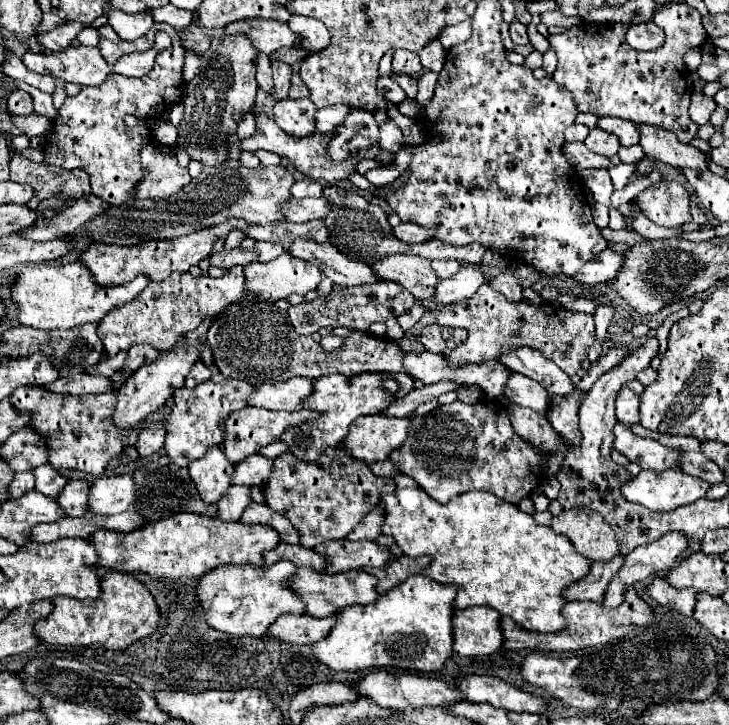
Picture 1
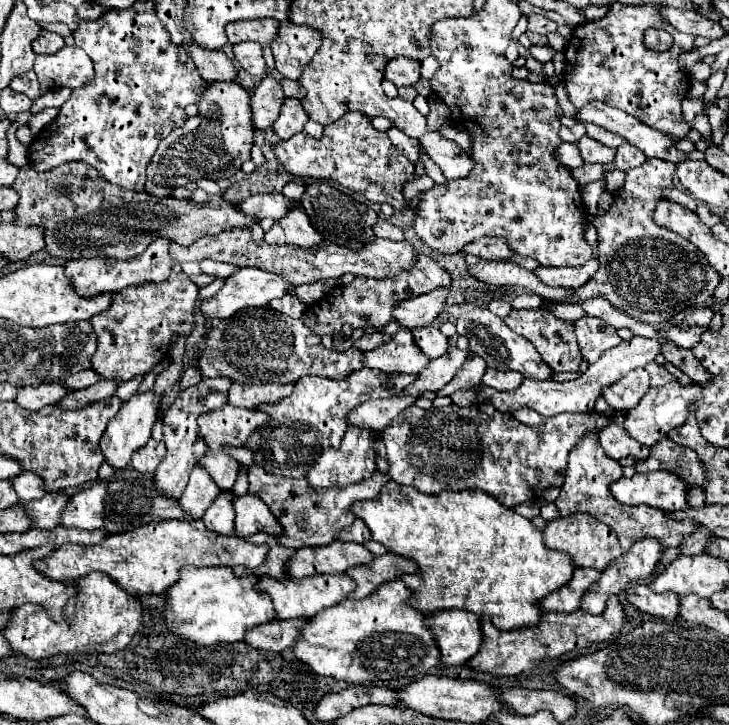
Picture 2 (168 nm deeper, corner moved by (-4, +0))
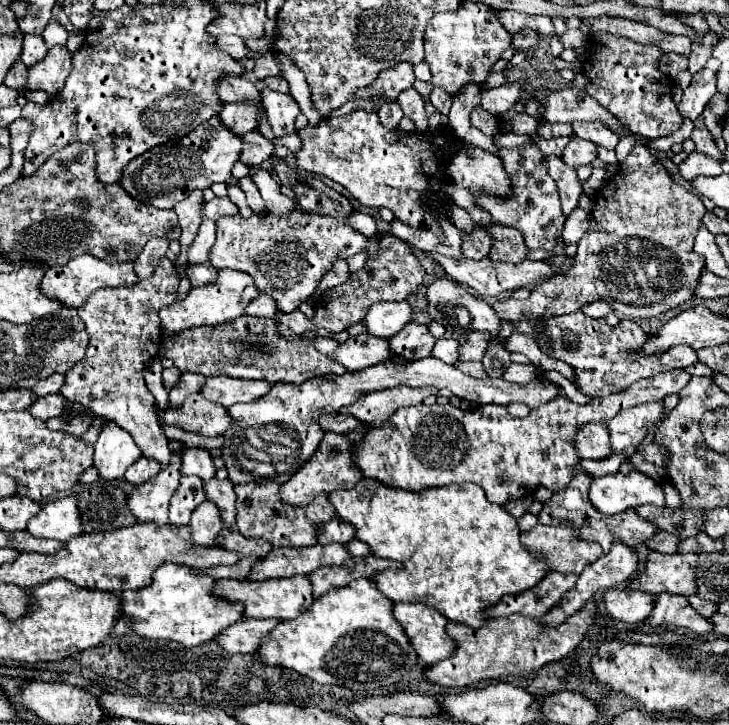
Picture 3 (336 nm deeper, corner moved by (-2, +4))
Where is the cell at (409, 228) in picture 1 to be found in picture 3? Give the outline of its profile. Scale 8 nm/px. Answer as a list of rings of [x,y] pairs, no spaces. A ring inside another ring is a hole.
[[[355,212],[347,218],[347,224],[351,224],[357,232],[365,234],[365,236],[377,236],[379,230],[377,230],[377,220],[371,216],[371,214],[365,214],[365,212]]]

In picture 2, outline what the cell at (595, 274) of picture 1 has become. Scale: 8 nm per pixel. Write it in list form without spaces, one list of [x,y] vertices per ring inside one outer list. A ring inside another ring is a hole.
[[[591,258],[583,266],[561,266],[561,268],[545,268],[537,266],[533,274],[547,286],[561,286],[561,288],[577,288],[583,286],[597,270],[597,258]]]

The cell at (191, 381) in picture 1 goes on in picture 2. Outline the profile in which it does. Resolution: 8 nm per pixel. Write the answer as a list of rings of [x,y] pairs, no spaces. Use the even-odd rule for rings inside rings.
[[[187,366],[185,368],[185,372],[183,372],[183,376],[181,376],[181,380],[179,380],[179,386],[181,388],[189,388],[189,386],[193,386],[193,384],[197,384],[197,380],[201,378],[201,374],[199,374],[199,370],[195,368],[195,366]]]

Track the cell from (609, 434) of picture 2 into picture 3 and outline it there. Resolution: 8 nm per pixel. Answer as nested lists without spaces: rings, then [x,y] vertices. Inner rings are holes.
[[[585,424],[579,428],[579,434],[575,438],[575,448],[581,458],[589,460],[603,460],[613,454],[609,446],[609,434],[607,424]]]

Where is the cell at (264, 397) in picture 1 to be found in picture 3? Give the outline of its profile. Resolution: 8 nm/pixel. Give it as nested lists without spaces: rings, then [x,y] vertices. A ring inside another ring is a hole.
[[[213,376],[207,378],[201,394],[211,400],[217,402],[221,406],[231,406],[235,402],[253,402],[255,398],[267,394],[267,390],[271,390],[273,384],[263,382],[263,380],[237,380],[237,378],[227,378],[227,376]]]

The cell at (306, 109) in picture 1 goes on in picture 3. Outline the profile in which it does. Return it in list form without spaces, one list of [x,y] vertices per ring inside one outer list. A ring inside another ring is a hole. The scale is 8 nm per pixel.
[[[265,88],[261,92],[261,100],[267,112],[269,126],[273,128],[275,136],[287,136],[295,132],[295,118],[299,116],[301,110],[295,98],[291,98],[291,94],[281,94]]]

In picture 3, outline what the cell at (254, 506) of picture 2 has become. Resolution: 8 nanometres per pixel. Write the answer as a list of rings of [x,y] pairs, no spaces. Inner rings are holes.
[[[209,480],[205,482],[207,498],[215,504],[219,504],[221,518],[227,528],[235,528],[235,492],[233,492],[233,482],[227,480]]]

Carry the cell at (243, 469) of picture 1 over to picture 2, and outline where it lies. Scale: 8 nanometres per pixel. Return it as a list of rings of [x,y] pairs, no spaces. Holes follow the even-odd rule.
[[[207,450],[205,456],[199,460],[199,466],[209,472],[209,476],[215,480],[215,484],[221,490],[231,490],[239,472],[239,462],[233,460],[225,452],[213,452]]]

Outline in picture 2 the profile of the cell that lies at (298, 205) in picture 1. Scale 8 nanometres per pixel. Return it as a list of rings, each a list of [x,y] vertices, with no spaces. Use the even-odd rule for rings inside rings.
[[[277,192],[277,194],[247,196],[245,200],[241,200],[237,204],[237,210],[241,210],[247,216],[253,216],[257,220],[263,220],[263,218],[277,220],[277,218],[281,218],[281,214],[285,214],[285,210],[289,210],[289,206],[295,206],[295,202]]]

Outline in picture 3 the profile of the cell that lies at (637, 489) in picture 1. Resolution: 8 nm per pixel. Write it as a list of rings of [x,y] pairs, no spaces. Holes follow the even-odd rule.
[[[637,470],[593,478],[589,498],[603,514],[619,514],[641,504],[665,506],[665,492],[657,480]]]

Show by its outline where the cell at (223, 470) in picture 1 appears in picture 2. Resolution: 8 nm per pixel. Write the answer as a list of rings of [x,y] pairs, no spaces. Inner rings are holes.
[[[195,466],[183,496],[179,498],[181,508],[187,514],[185,520],[199,520],[205,514],[205,510],[213,504],[219,492],[221,492],[219,486],[209,478],[209,474],[205,474],[205,470]]]

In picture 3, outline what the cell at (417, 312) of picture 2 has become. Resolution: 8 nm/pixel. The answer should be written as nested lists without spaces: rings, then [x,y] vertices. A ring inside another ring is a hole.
[[[403,300],[403,302],[379,302],[371,306],[363,324],[367,326],[367,332],[381,338],[391,338],[411,320],[413,306],[407,300]]]

